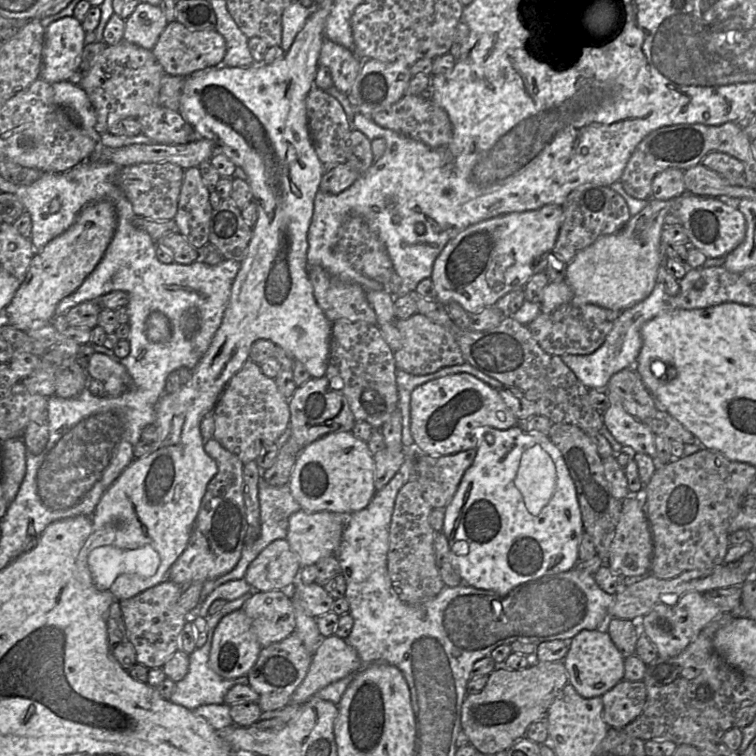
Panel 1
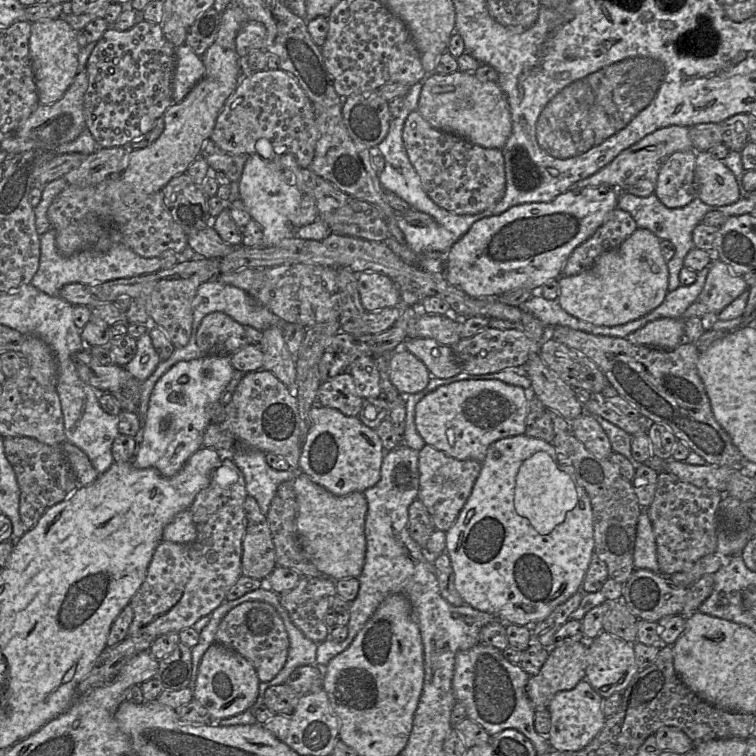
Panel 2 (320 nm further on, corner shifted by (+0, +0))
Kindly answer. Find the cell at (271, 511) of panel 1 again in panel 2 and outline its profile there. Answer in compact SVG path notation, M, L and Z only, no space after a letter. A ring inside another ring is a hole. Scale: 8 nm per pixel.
M238 443L232 452L232 460L244 475L248 495L256 499L265 516L279 485L285 481L295 481L302 473L300 469L293 468L275 470L268 465L265 452L248 446L238 446Z

